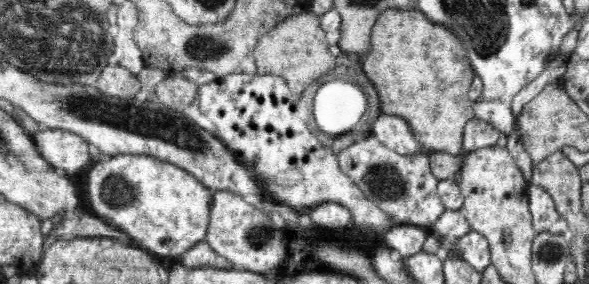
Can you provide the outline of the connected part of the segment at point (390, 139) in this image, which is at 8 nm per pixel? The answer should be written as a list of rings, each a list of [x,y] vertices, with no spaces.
[[[379,115],[373,123],[370,134],[400,155],[428,155],[423,146],[415,140],[408,123],[393,115]]]

